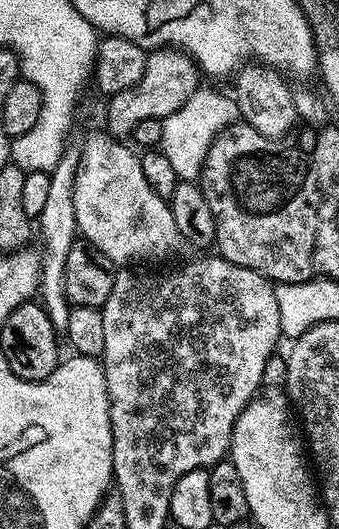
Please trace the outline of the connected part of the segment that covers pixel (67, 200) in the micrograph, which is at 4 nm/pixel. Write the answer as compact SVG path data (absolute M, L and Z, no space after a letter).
M67 148L63 151L57 168L50 173L49 200L45 208L41 208L37 219L37 234L43 237L43 256L38 259L39 286L38 297L41 299L43 311L49 316L56 335L66 335L69 328L69 312L71 303L65 296L65 256L69 256L69 248L77 241L77 227L73 212L73 184L79 167L80 151Z

